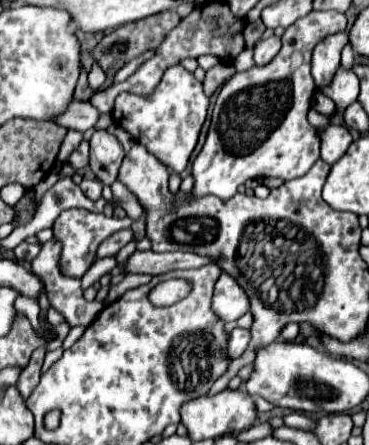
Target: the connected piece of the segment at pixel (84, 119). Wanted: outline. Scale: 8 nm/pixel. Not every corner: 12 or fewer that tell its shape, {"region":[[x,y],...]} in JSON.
{"region":[[74,98],[54,122],[84,132],[96,126],[100,112]]}

